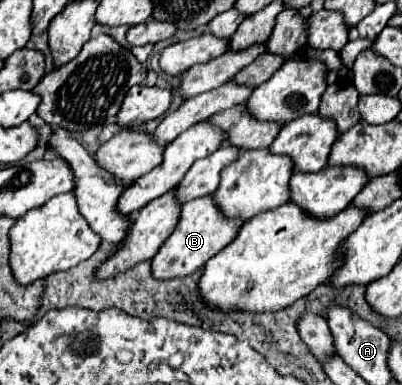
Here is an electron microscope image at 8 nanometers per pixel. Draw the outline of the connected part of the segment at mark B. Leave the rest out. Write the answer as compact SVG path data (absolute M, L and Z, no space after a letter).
M210 195L182 205L178 225L174 227L172 235L164 241L158 255L154 255L154 259L150 263L152 265L152 277L156 277L156 279L176 279L176 277L192 275L192 273L200 271L210 257L214 257L224 245L228 245L234 239L242 221L238 221L238 219L228 221L214 207L216 205L212 203Z

